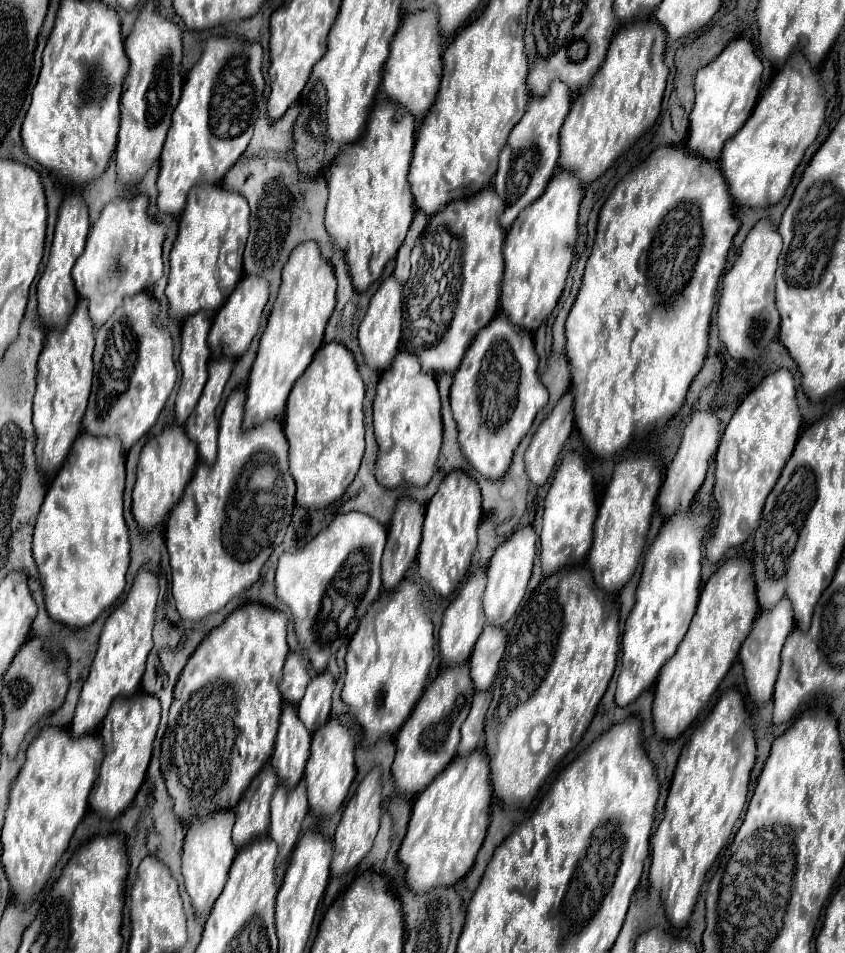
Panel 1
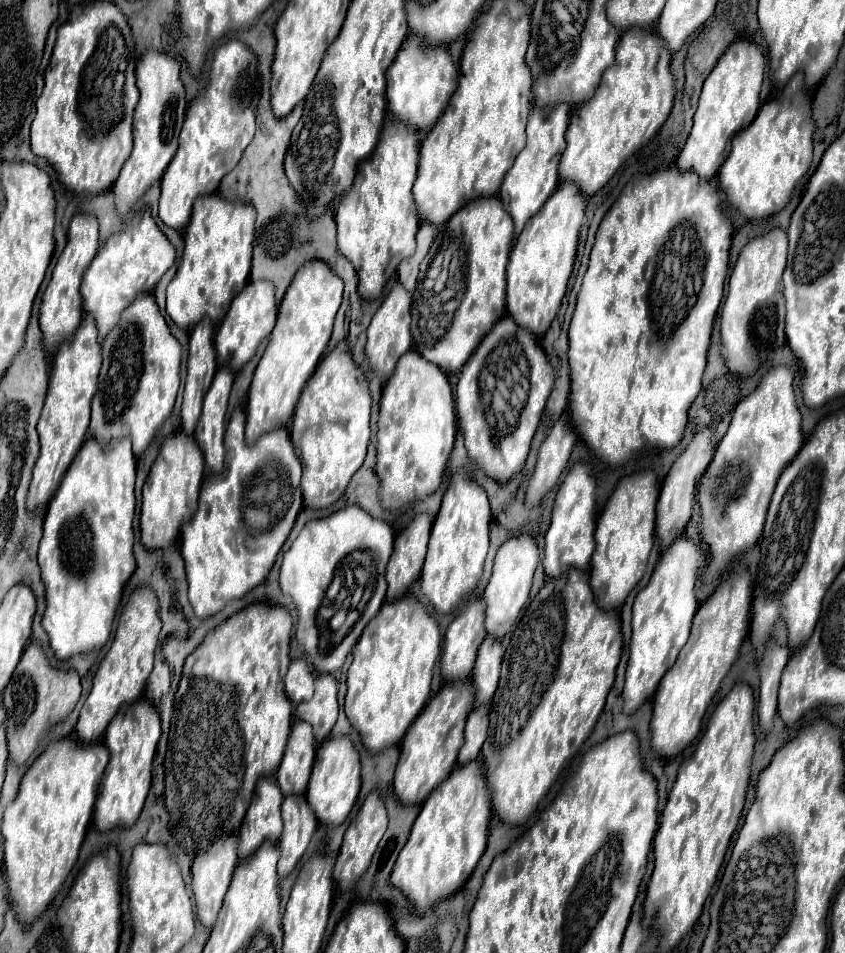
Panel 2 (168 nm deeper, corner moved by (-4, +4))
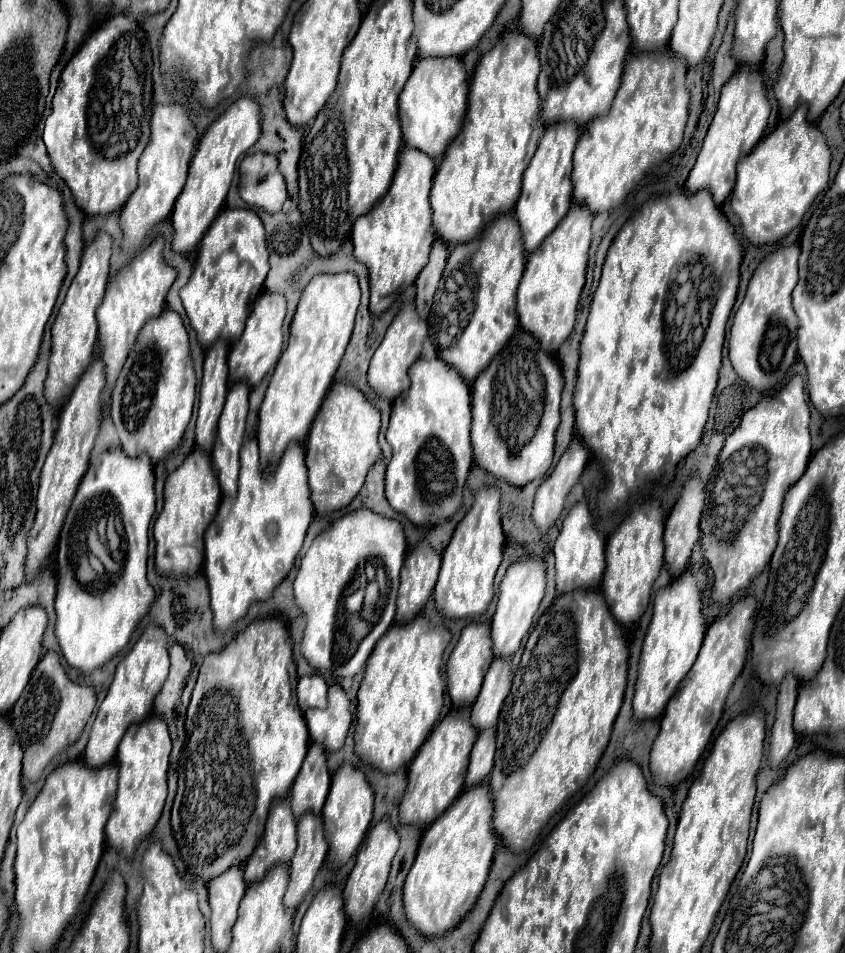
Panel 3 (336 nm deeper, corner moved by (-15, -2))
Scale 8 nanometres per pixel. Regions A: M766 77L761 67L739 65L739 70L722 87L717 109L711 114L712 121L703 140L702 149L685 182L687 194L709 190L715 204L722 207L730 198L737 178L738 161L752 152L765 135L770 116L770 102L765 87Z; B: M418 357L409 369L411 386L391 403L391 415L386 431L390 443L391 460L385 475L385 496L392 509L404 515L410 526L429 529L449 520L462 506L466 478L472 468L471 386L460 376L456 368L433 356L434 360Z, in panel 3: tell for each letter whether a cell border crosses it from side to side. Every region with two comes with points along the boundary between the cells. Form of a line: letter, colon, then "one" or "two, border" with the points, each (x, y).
A: one
B: one

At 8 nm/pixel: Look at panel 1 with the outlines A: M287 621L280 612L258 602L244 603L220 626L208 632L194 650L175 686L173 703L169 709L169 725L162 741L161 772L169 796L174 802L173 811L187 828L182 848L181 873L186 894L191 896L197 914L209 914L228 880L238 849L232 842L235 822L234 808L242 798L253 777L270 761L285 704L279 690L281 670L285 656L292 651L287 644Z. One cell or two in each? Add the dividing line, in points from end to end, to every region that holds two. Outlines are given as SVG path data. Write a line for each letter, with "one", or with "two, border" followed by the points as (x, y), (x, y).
A: two, border (233, 809), (215, 812), (202, 820), (194, 821), (187, 828)

